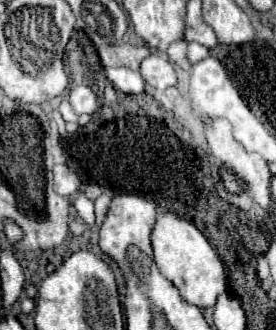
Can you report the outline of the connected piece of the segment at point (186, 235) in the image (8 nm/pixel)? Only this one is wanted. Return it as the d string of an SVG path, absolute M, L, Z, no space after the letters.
M160 213L152 229L152 247L160 273L174 283L174 287L180 291L180 297L188 305L196 305L200 309L216 305L218 295L226 291L224 265L206 237L190 221L172 213Z

